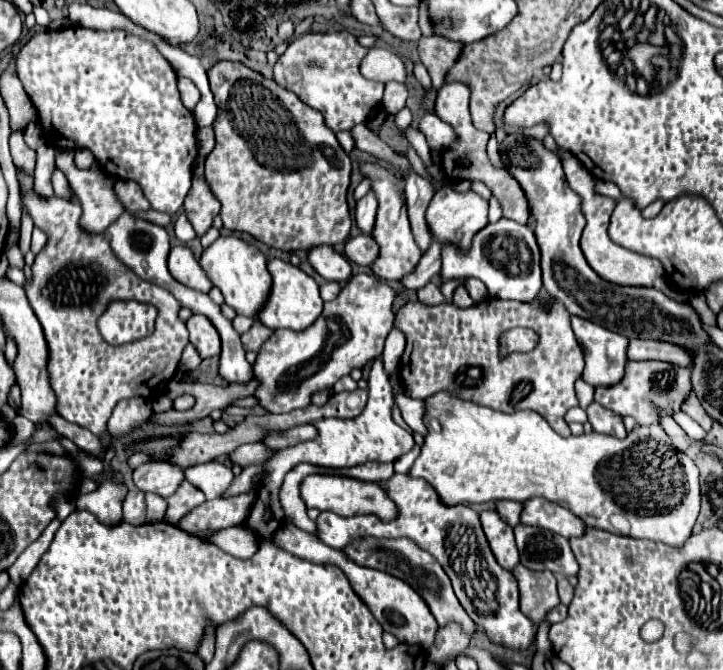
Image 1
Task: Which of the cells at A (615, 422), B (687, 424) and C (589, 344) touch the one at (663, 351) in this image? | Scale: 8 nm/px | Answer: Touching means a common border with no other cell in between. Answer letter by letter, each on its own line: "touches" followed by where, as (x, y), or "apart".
A: apart
B: apart
C: touches (626, 350)

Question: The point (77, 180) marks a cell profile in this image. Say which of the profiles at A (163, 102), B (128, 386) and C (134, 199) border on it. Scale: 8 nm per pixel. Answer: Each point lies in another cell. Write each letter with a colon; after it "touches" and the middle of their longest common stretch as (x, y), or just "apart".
A: touches (66, 148)
B: touches (80, 218)
C: touches (117, 197)

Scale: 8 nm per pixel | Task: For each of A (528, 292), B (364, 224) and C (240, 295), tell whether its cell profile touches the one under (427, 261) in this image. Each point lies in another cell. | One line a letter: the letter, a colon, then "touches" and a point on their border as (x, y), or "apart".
A: touches (441, 260)
B: apart
C: apart

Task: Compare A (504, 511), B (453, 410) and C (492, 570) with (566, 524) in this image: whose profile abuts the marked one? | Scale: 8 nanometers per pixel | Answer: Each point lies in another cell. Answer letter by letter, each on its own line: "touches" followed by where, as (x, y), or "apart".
A: touches (520, 512)
B: touches (560, 505)
C: apart

